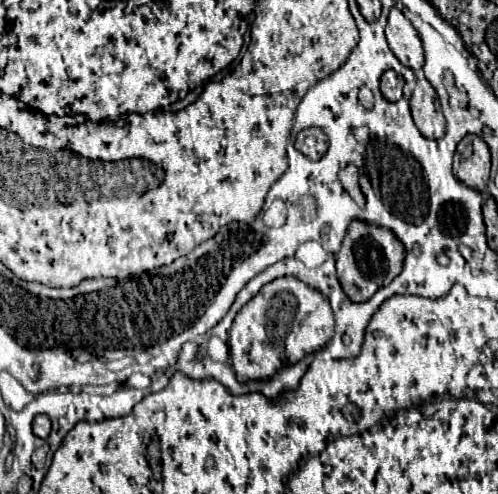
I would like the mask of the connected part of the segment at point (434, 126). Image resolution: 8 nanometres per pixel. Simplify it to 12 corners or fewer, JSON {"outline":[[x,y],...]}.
{"outline":[[420,77],[410,97],[412,119],[424,137],[444,135],[438,95]]}

